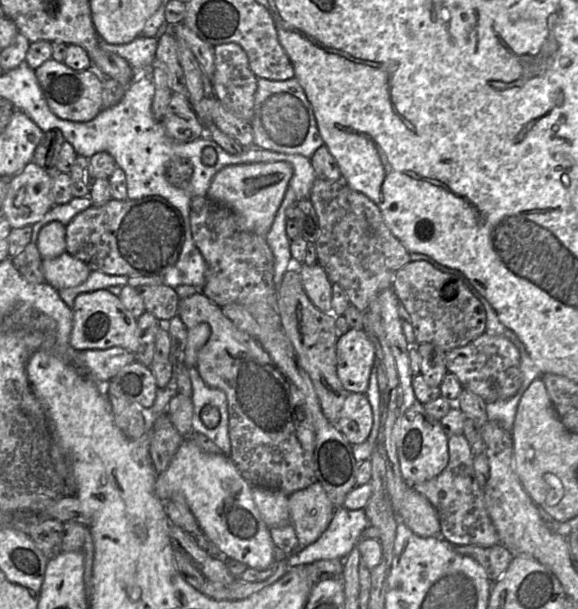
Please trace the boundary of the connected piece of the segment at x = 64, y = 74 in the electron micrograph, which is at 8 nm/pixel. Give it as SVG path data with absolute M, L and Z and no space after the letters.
M49 59L35 69L49 108L63 120L88 122L102 111L102 79L94 69L76 71L63 62Z

